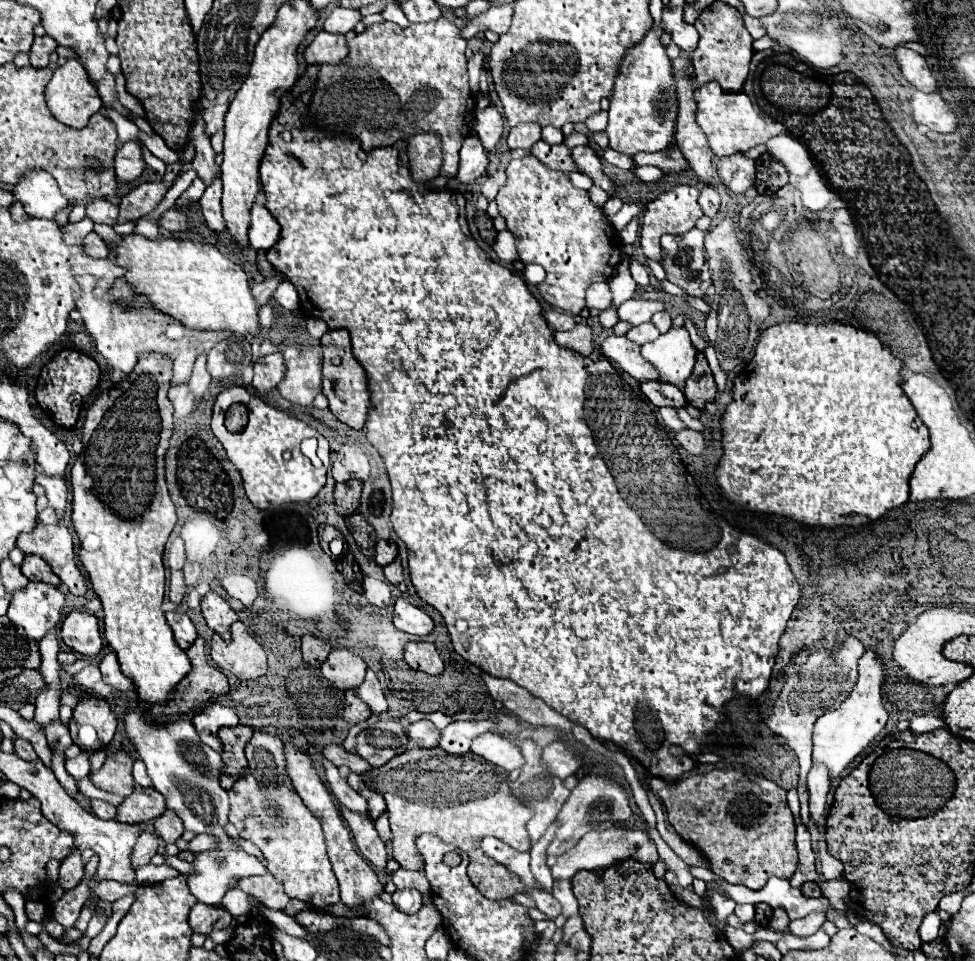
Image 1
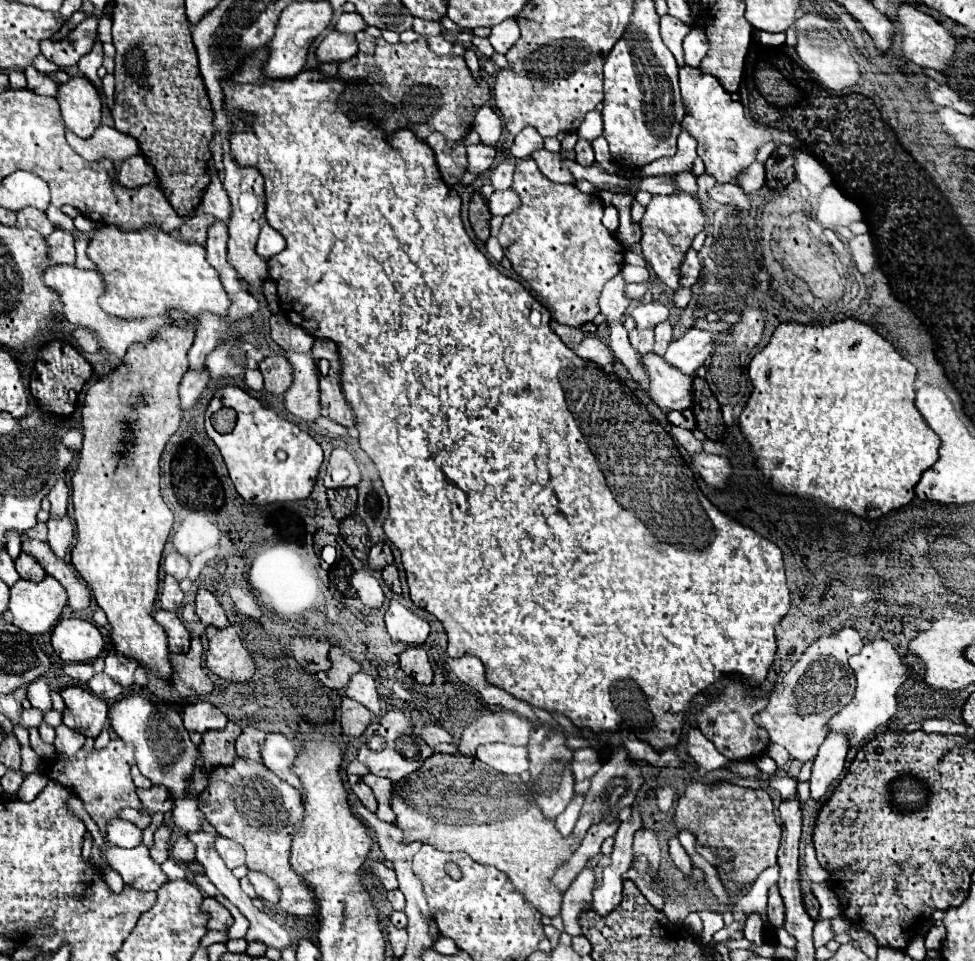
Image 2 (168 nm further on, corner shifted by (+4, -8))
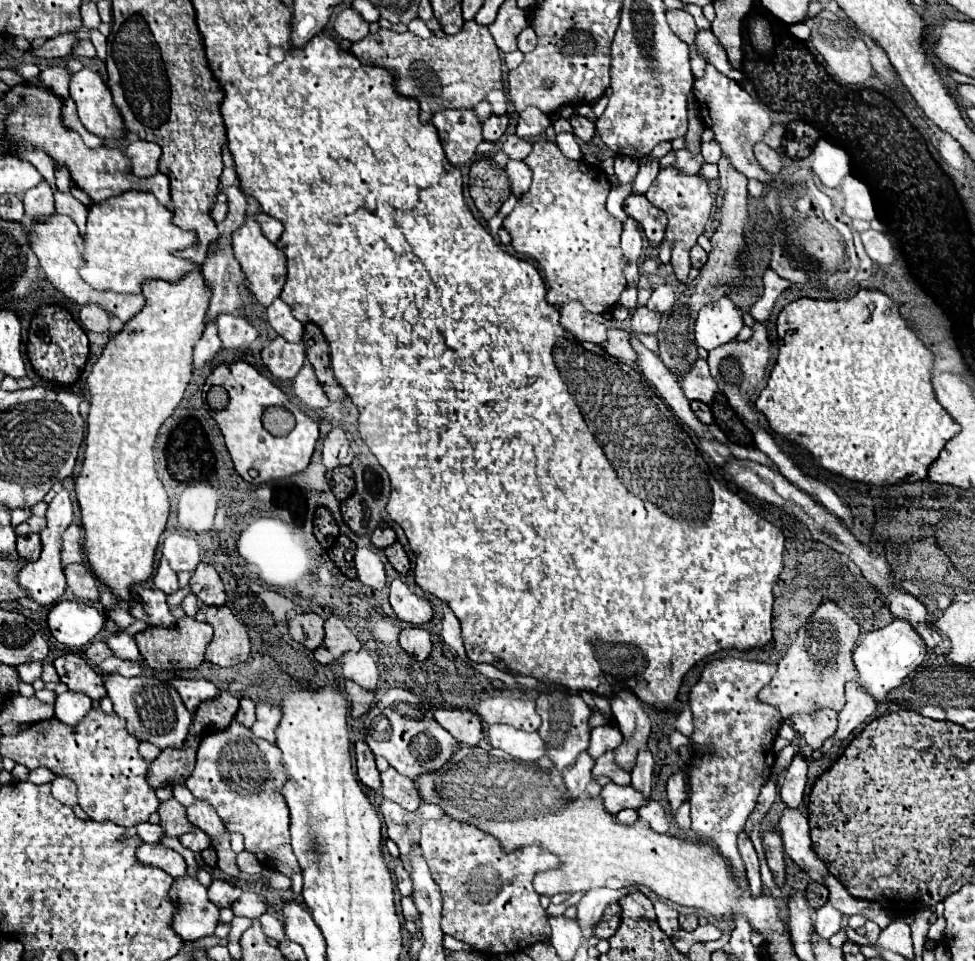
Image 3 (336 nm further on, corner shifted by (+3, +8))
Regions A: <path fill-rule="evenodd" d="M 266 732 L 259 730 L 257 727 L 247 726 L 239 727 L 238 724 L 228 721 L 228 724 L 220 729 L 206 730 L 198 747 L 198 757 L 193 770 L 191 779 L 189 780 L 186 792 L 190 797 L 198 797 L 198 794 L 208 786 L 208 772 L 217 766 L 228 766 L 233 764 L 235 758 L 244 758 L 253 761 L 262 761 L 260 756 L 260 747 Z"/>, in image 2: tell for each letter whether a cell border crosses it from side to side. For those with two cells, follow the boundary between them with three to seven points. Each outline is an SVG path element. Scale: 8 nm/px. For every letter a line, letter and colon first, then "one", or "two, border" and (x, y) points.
A: two, border (242, 728), (234, 739), (235, 753), (238, 756)

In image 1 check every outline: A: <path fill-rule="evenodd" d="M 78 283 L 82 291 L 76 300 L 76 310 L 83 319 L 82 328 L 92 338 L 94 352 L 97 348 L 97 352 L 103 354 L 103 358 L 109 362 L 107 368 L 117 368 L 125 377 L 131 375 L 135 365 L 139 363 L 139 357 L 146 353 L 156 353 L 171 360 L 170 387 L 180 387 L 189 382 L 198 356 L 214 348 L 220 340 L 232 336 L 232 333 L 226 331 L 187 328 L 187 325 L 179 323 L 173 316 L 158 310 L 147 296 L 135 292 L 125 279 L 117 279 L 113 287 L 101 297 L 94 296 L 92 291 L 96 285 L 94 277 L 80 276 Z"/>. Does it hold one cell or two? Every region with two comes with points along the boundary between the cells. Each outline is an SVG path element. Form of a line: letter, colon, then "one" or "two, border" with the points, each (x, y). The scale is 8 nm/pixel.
A: one

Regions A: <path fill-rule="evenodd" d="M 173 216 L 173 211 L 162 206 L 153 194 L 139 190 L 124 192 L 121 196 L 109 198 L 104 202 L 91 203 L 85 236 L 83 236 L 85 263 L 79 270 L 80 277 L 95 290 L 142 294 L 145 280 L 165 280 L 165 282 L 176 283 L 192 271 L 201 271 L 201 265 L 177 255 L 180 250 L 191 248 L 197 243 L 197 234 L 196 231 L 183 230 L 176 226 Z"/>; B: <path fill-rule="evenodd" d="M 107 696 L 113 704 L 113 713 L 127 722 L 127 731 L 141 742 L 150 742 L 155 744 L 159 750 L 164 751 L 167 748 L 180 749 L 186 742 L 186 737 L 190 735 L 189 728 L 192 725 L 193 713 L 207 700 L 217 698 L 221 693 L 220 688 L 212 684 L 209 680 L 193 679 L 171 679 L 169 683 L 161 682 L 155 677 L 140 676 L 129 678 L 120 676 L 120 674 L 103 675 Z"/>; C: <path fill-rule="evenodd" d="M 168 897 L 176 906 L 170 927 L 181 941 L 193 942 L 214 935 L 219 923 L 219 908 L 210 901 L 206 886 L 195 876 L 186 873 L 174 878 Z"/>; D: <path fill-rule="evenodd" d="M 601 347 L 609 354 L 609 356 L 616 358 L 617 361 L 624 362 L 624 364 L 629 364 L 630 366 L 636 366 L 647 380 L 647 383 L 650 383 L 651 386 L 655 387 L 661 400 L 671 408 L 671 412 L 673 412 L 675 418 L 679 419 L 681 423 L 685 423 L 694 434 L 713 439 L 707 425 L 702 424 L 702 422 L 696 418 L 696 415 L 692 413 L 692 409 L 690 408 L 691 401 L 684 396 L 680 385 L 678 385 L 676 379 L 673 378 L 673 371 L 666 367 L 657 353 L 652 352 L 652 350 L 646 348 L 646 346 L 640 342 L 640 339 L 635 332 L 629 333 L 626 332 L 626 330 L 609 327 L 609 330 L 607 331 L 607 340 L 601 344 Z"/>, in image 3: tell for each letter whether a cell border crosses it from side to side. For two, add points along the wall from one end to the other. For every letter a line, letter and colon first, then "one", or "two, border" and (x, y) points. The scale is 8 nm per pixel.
A: one
B: two, border (168, 683), (175, 689), (183, 705), (192, 713)
C: one
D: two, border (629, 333), (629, 344), (636, 353), (636, 365)

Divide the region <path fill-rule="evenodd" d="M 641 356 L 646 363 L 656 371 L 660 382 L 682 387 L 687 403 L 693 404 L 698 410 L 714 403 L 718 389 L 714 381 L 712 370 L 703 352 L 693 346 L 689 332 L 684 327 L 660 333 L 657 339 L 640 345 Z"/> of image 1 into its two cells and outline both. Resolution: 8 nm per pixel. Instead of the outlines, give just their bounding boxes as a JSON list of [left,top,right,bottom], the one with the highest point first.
[[640,327,697,387],[682,351,717,411]]

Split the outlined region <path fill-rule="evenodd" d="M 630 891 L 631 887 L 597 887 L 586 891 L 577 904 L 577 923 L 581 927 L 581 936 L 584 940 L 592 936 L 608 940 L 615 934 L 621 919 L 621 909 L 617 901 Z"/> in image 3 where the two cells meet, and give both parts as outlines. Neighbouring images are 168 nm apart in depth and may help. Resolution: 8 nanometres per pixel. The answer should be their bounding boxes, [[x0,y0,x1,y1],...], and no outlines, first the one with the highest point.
[[577,887,632,939],[593,903,621,940]]

